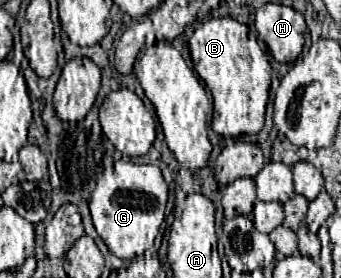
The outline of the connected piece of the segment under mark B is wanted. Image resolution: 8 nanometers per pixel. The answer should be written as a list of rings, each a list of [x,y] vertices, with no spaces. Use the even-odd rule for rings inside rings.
[[[232,16],[208,18],[188,38],[194,70],[206,82],[214,100],[212,130],[222,136],[256,134],[264,126],[272,68],[258,38]]]

